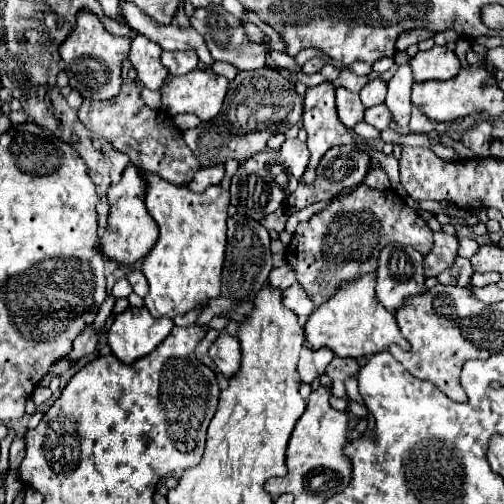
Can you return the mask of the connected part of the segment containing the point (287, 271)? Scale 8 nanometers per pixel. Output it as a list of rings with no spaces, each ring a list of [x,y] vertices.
[[[283,265],[283,267],[277,267],[269,273],[269,283],[273,287],[279,287],[279,289],[287,289],[291,287],[293,283],[297,281],[297,275],[295,275],[295,269],[291,265]]]

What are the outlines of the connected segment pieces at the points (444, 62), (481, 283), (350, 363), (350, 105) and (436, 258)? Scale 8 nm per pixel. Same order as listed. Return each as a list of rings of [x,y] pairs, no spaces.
[[[435,45],[429,51],[419,51],[411,61],[409,61],[411,69],[413,69],[413,79],[417,83],[429,81],[429,79],[451,79],[459,73],[461,63],[459,57],[449,51],[447,47],[439,47]]]
[[[475,273],[471,277],[471,285],[475,287],[485,287],[485,285],[491,285],[491,283],[497,283],[501,279],[499,273]]]
[[[335,357],[329,367],[327,367],[327,375],[331,377],[333,385],[331,385],[331,393],[335,397],[345,397],[345,381],[353,375],[357,375],[359,371],[359,363],[355,359],[341,359]]]
[[[337,87],[337,113],[339,113],[341,123],[347,129],[353,129],[359,121],[363,121],[365,107],[363,107],[359,95],[347,91],[345,87]]]
[[[443,231],[435,233],[435,245],[423,261],[425,279],[437,277],[441,271],[449,269],[457,257],[457,249],[459,249],[459,241],[455,235],[447,235]]]

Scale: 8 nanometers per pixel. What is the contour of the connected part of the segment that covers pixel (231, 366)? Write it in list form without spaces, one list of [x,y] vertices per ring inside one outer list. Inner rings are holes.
[[[219,335],[209,349],[209,357],[219,367],[223,377],[229,379],[239,369],[239,361],[241,361],[241,349],[237,337]]]

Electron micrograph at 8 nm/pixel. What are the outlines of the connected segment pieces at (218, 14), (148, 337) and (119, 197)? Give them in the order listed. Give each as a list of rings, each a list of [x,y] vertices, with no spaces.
[[[221,5],[199,7],[199,9],[195,9],[195,13],[189,17],[189,21],[191,21],[191,27],[205,37],[205,43],[207,43],[209,51],[213,51],[215,61],[227,61],[227,63],[231,63],[233,67],[237,67],[239,71],[265,67],[265,57],[267,57],[265,47],[263,47],[263,45],[257,45],[257,43],[251,43],[251,41],[247,39],[247,35],[243,33],[241,21],[237,21],[237,19],[235,19],[231,13],[227,13]]]
[[[128,307],[113,319],[107,343],[119,361],[133,363],[151,353],[171,333],[171,329],[173,319],[155,319],[145,307]]]
[[[127,165],[121,181],[109,187],[107,191],[111,213],[109,213],[107,231],[99,239],[99,249],[107,259],[115,259],[119,265],[131,265],[137,259],[143,259],[151,251],[151,245],[158,239],[158,226],[145,209],[145,191],[147,191],[145,175],[135,165]]]

